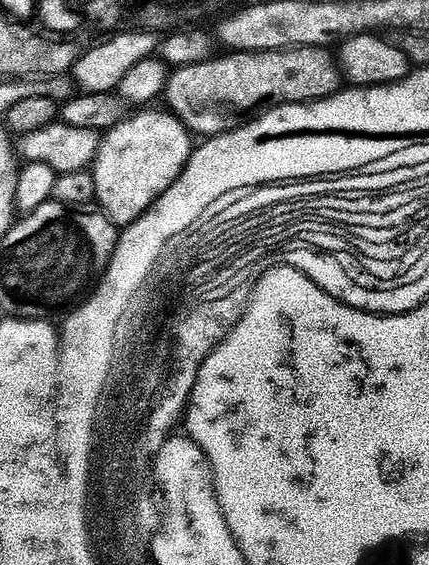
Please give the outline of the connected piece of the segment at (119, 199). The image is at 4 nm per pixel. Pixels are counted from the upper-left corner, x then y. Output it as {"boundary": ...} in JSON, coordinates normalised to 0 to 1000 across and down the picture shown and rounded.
{"boundary":[[[352,193],[331,195],[338,196],[331,204],[310,204],[303,211],[301,205],[284,209],[277,223],[242,234],[235,262],[226,267],[226,278],[212,297],[226,336],[224,358],[275,405],[303,402],[317,388],[333,384],[333,377],[347,373],[361,354],[420,313],[455,265],[452,241],[410,204],[387,200],[382,195],[380,198],[343,195]]]}

